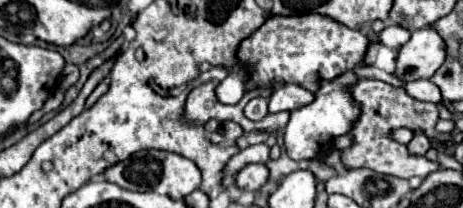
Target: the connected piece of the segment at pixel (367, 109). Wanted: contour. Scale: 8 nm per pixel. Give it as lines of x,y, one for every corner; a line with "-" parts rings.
360,80
354,88
354,98
362,104
362,118
356,126
352,126
352,136
356,138
356,144
348,150
342,150
344,164
348,168
372,168
380,174
390,174
396,178
412,178
420,176
426,178
430,172
438,170
440,164
430,162
426,156
412,156
408,148
394,142
390,138
390,132
404,126
404,128
422,128
428,130
438,122
438,106
432,102
420,102
412,98
402,86
394,88
380,80

